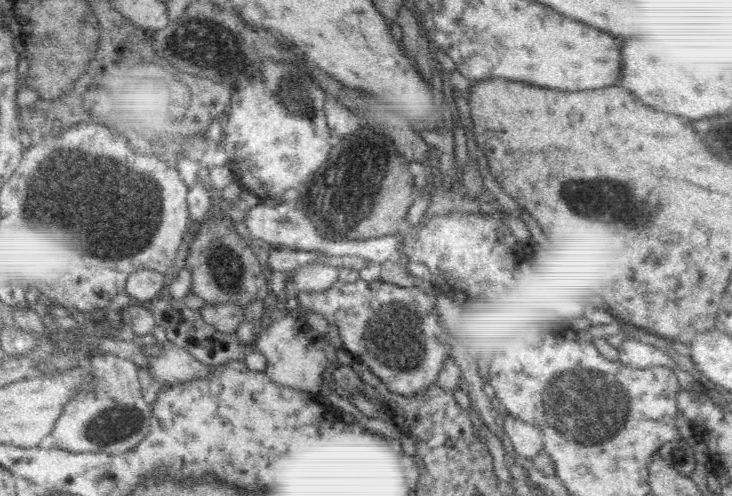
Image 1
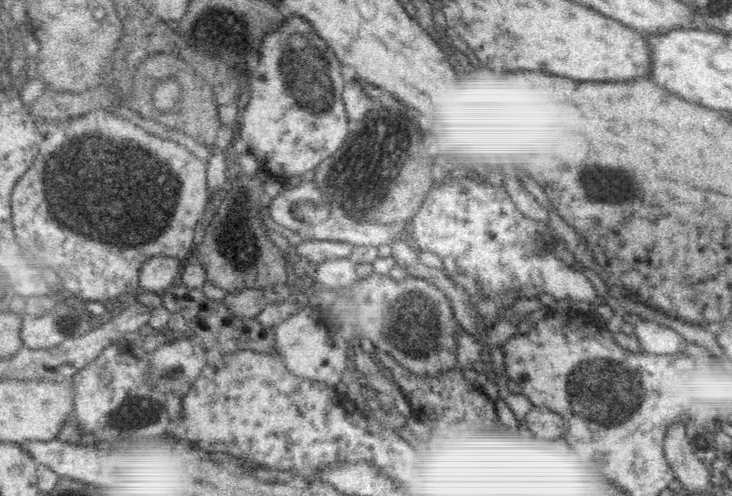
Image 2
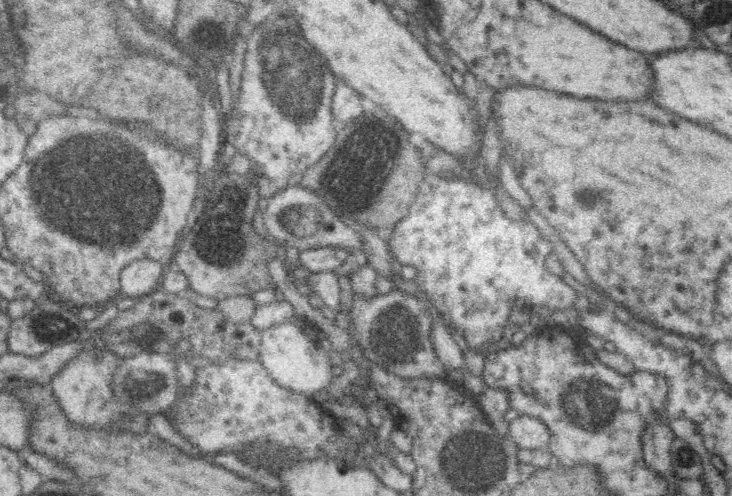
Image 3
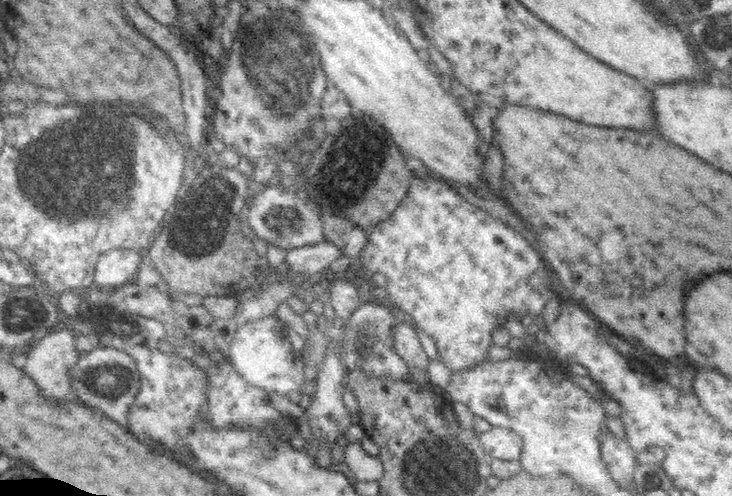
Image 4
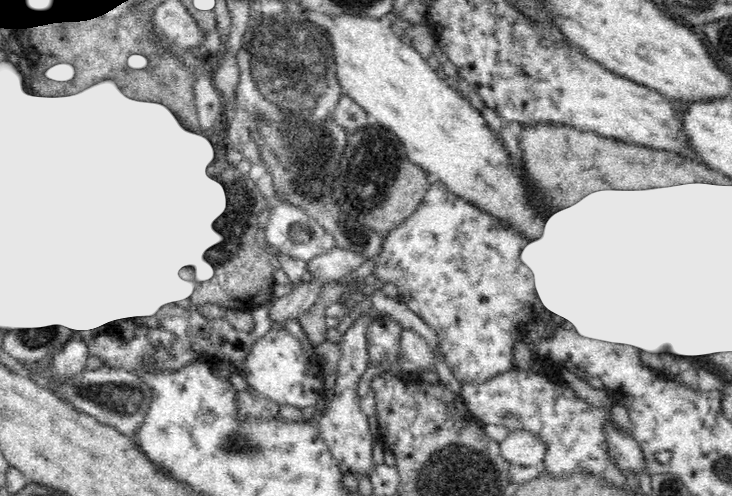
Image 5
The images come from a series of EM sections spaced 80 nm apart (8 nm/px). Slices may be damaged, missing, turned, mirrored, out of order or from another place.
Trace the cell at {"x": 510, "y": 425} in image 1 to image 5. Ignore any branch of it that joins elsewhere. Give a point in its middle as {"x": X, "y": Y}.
{"x": 519, "y": 448}

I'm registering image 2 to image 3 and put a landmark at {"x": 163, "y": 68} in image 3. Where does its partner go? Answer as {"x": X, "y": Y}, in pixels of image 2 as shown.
{"x": 177, "y": 60}

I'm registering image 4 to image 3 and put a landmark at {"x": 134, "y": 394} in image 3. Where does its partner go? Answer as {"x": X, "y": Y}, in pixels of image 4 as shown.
{"x": 104, "y": 388}

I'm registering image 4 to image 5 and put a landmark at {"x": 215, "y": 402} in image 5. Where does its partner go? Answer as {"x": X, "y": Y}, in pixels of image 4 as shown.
{"x": 199, "y": 386}

